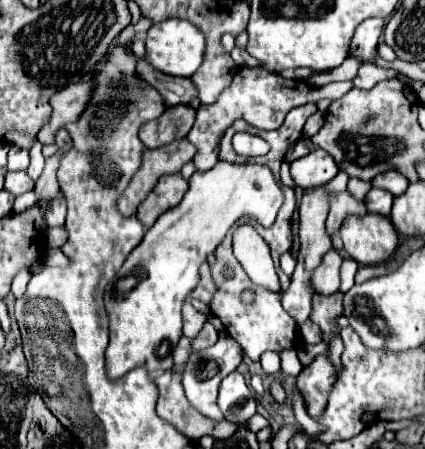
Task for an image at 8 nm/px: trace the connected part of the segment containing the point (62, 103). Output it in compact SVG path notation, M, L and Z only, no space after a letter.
M87 79L85 83L73 83L65 89L61 89L59 93L55 93L55 97L51 97L53 115L51 115L49 123L37 133L37 139L43 145L55 145L55 133L63 125L77 121L77 117L83 113L85 105L89 101L89 89L91 89L91 81Z

